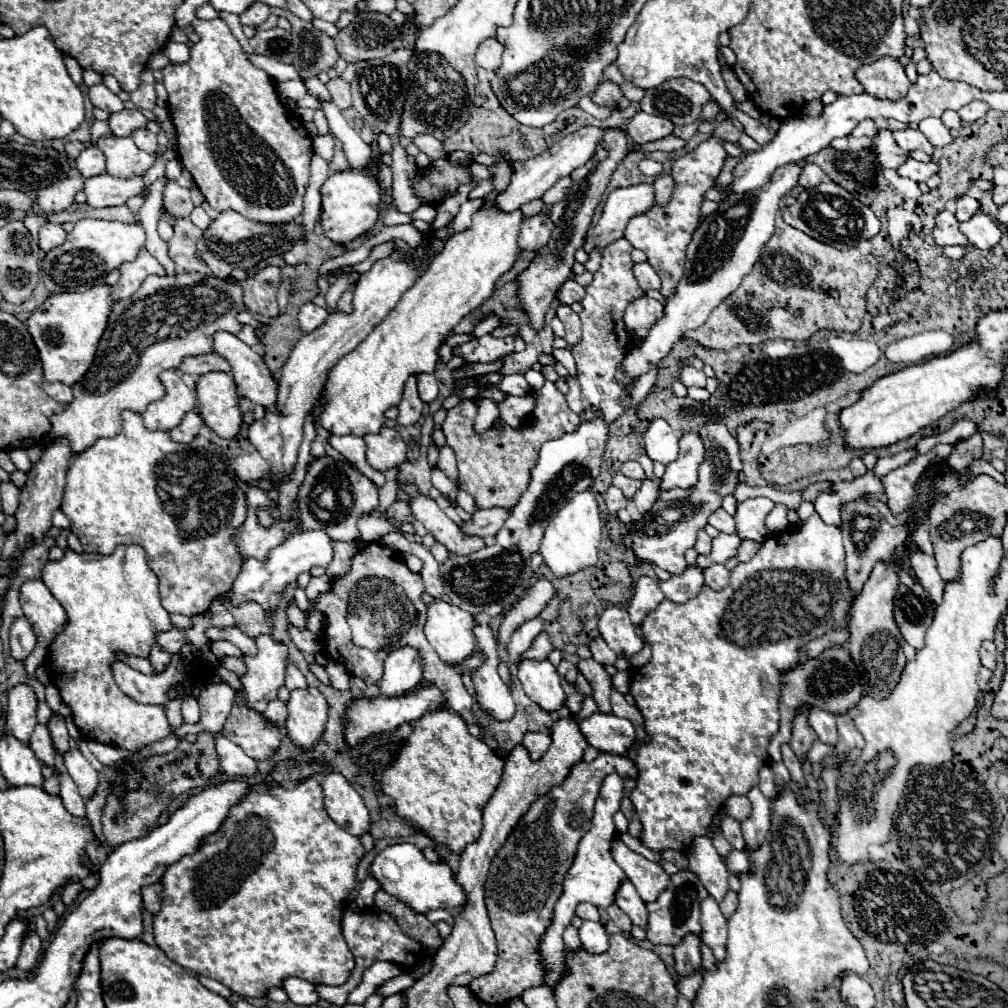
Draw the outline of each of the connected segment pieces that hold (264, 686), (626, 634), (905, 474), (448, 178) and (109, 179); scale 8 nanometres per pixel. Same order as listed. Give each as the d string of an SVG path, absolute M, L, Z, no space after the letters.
M268 634L258 636L258 654L244 656L248 672L242 676L242 692L246 692L250 708L264 712L270 700L276 700L278 688L284 686L288 648L284 642Z
M608 606L598 620L600 636L606 644L620 656L630 658L642 650L644 642L638 638L634 624L628 618L628 612L620 606Z
M956 442L954 444L936 444L930 452L918 456L914 462L902 466L902 468L896 468L892 472L888 472L882 482L884 482L884 494L888 496L888 508L892 510L894 516L900 516L904 514L906 510L912 508L914 504L914 498L916 498L916 482L918 482L918 476L932 464L938 464L938 462L946 462L948 456L952 454L952 450L956 448Z
M444 158L436 160L436 168L430 168L430 174L424 174L422 178L414 180L414 186L424 204L434 204L446 198L446 192L456 194L458 186L468 180L470 180L470 166L460 168L452 164L450 158Z
M100 174L84 180L86 202L92 208L122 206L130 196L138 196L142 192L144 192L144 180L140 176L130 180L120 180L110 174Z

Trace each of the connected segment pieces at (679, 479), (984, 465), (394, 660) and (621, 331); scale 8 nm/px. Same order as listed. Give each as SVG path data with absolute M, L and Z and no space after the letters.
M698 432L684 434L680 438L680 456L666 466L660 488L692 488L698 482L698 466L704 460L704 444Z
M974 460L972 464L970 464L970 470L972 470L972 476L978 476L978 474L990 474L992 478L996 478L1000 484L1006 484L1006 476L1004 474L1000 474L990 462L986 462L986 460Z
M414 648L394 650L384 662L384 674L378 684L374 684L374 692L386 692L386 696L398 696L398 692L410 692L410 688L418 688L422 676L420 654Z
M624 238L612 242L604 252L602 252L602 264L600 264L600 270L594 274L594 280L592 284L586 288L586 296L582 298L582 306L584 306L584 312L580 312L580 320L582 320L582 340L572 346L572 354L574 354L574 360L576 360L576 366L578 366L578 382L580 382L580 388L582 388L582 404L584 404L584 414L582 414L582 420L594 420L596 418L596 410L602 412L604 416L604 422L610 424L614 422L616 418L624 416L630 408L632 408L632 388L636 384L630 382L630 384L620 384L616 380L616 370L622 366L622 360L626 358L626 352L628 352L628 346L630 346L630 334L626 330L626 324L622 320L628 304L636 298L642 298L646 296L646 292L638 286L636 278L634 278L634 272L632 272L632 258L630 258L630 252L632 252L632 244Z

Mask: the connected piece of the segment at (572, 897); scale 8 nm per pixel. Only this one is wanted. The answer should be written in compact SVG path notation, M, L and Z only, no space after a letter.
M610 774L606 776L602 790L598 794L596 800L596 808L594 808L594 818L592 818L592 826L590 830L584 834L584 838L578 844L578 852L576 858L564 878L564 894L560 896L560 900L556 902L554 908L554 920L550 924L550 928L546 930L542 942L540 942L540 954L542 960L546 964L546 986L554 988L562 974L564 974L564 942L562 942L562 932L564 928L570 924L570 920L574 918L574 910L578 902L590 902L590 904L598 904L600 908L608 908L614 902L614 896L618 892L618 888L622 886L622 882L626 880L626 874L622 872L622 868L614 862L614 858L610 856L610 842L616 838L616 828L612 822L614 812L620 810L620 800L622 800L622 778L618 774Z

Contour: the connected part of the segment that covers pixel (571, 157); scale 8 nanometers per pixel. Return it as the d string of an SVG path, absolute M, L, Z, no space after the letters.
M584 126L580 128L578 132L562 138L560 142L556 142L552 148L544 150L542 154L538 154L536 158L530 158L524 162L524 166L512 176L512 182L508 186L506 192L502 192L498 198L496 198L496 206L504 212L512 212L512 210L518 210L522 204L530 202L530 200L536 200L536 198L542 198L544 192L548 188L552 188L560 178L564 176L570 176L576 168L584 166L598 150L598 146L602 144L602 136L604 136L604 128L598 128L598 126Z

